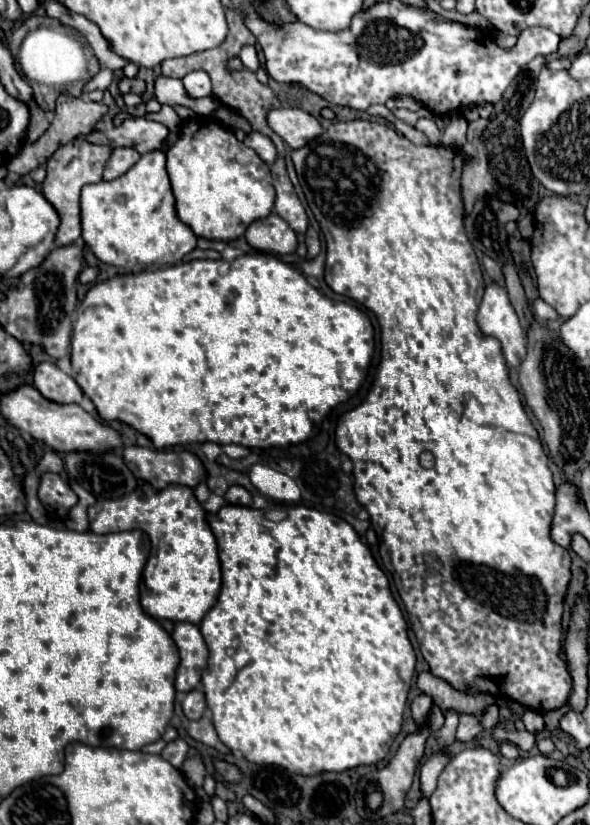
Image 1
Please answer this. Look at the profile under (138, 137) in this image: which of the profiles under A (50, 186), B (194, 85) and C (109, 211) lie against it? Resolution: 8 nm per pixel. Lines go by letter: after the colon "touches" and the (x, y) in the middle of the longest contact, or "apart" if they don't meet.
A: touches (100, 143)
B: apart
C: touches (150, 152)

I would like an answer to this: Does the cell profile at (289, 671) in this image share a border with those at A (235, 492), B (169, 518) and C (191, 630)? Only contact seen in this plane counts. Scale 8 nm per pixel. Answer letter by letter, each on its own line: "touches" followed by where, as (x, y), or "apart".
A: touches (238, 505)
B: touches (219, 563)
C: touches (208, 651)

